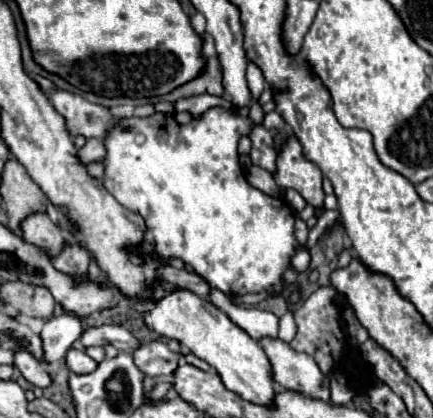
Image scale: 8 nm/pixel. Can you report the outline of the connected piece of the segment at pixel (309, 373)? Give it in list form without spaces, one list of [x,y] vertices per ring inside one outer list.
[[[269,336],[259,338],[259,346],[265,350],[271,362],[273,380],[279,386],[303,392],[311,398],[329,400],[329,388],[323,384],[323,374],[319,372],[315,360],[311,360],[311,356],[295,352],[289,342]]]

